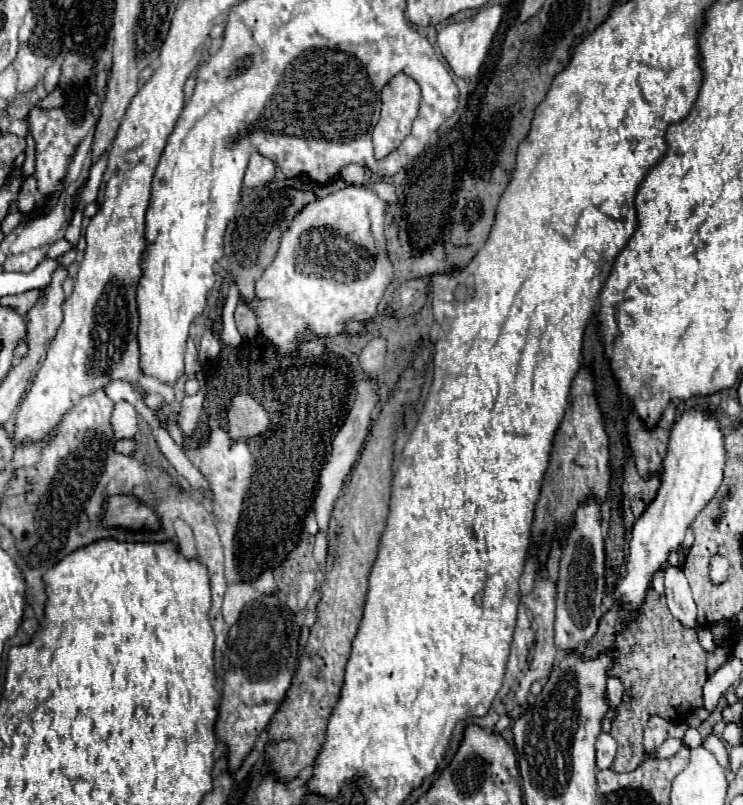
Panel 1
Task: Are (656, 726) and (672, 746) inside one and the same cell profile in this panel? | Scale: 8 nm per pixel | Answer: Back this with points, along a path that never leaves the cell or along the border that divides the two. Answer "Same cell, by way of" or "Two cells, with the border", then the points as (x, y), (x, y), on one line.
Two cells, with the border (647, 755), (649, 753), (652, 753), (653, 751), (656, 751), (658, 748), (661, 748), (661, 745), (668, 738)

